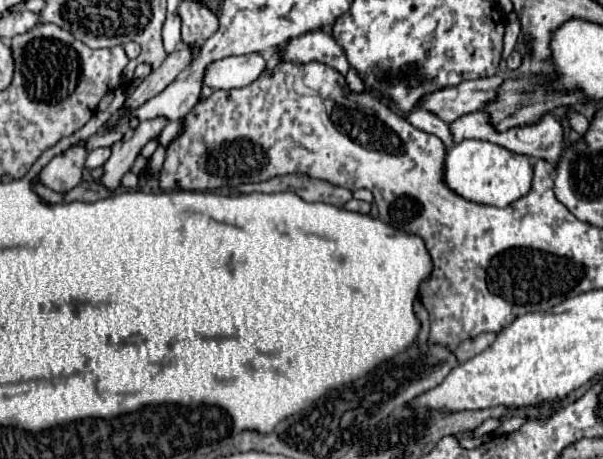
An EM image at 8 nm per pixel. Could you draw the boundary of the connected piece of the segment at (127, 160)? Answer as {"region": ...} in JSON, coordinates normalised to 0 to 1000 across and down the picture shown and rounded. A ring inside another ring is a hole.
{"region":[[[260,255],[257,264],[234,264],[227,281],[214,281],[207,290],[207,298],[184,320],[184,342],[171,359],[167,403],[177,407],[181,416],[191,416],[201,403],[204,381],[217,368],[217,359],[221,359],[224,342],[231,338],[234,320],[244,307],[257,303],[274,272],[277,272],[277,259]]]}

